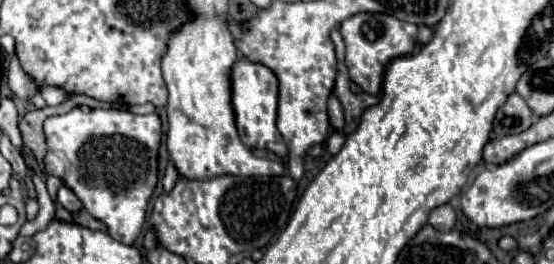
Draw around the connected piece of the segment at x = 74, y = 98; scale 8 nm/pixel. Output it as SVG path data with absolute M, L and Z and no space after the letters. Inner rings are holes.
M84 94L70 95L64 103L56 105L56 107L42 107L42 109L32 109L28 111L20 121L18 121L18 129L20 129L20 135L22 135L22 141L24 145L34 153L40 169L42 167L42 159L44 159L44 153L46 153L46 143L44 143L44 133L42 133L42 123L46 117L50 115L62 115L62 113L68 113L70 109L78 107L81 100L81 105L86 105L91 109L103 108L109 109L113 107L113 104L101 102L94 98L88 97Z

